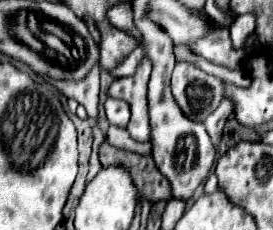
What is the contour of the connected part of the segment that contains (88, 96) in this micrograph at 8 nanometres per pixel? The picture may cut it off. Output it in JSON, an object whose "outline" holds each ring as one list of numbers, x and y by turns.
{"outline":[[98,64,82,80,74,80,74,82,50,80,48,76,44,76,44,80,48,84,52,84,54,88,58,88,66,98,74,98,78,104,82,104,90,118,96,118,96,114,98,114,98,92,100,92,100,66]]}

